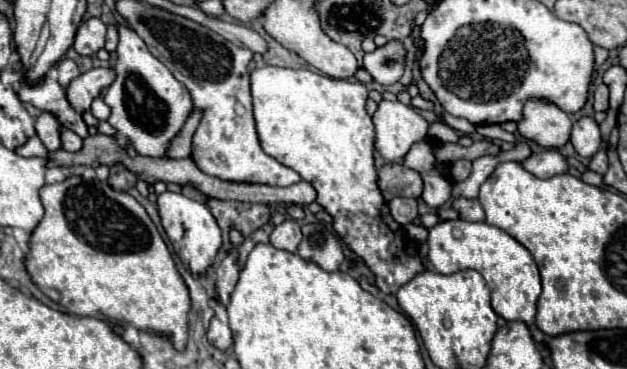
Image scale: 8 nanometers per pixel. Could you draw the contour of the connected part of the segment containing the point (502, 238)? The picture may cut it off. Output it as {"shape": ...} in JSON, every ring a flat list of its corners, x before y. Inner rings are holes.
{"shape":[[447,220,439,222,429,230,429,262,441,274,453,274,459,270,473,268,477,270,487,286,491,288,491,306,493,310,505,318,507,322,525,322,531,330,535,344,545,350,543,332,535,326,535,312,537,312,537,298,541,294,541,280,537,264,531,252,519,244,513,236,503,232,497,226,487,222,465,222,465,220]]}

